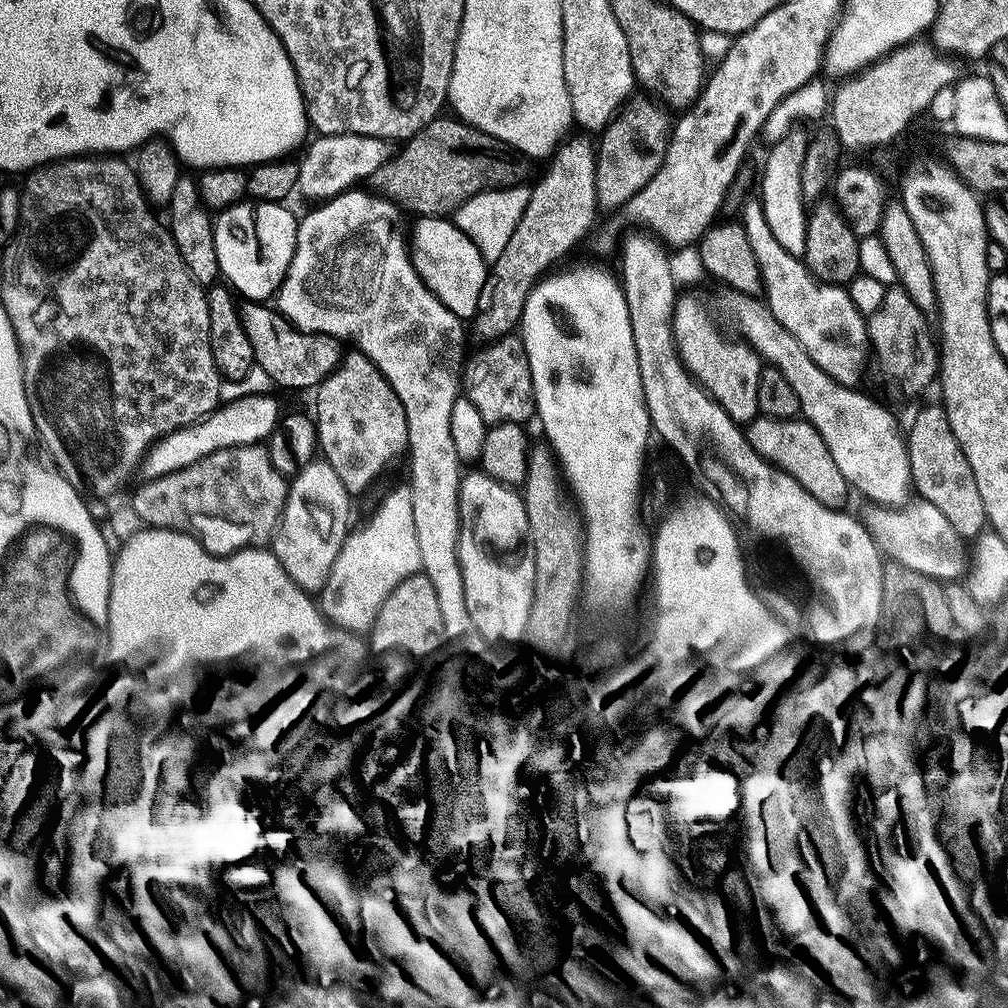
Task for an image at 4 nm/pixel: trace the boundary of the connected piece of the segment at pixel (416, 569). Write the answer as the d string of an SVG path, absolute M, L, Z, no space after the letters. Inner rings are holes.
M404 486L390 493L380 510L373 514L372 521L365 528L358 528L349 535L338 562L334 562L334 574L330 574L330 582L326 582L318 603L336 627L353 634L368 634L375 628L386 598L402 582L422 572L411 487Z

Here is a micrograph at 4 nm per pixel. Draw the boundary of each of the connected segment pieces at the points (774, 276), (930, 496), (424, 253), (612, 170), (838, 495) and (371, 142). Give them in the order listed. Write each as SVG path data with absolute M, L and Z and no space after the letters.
M752 198L745 206L742 223L750 238L750 246L754 246L764 279L763 295L774 318L778 318L778 322L782 322L782 326L802 342L806 354L810 354L810 358L814 358L816 365L830 374L830 378L840 384L859 385L864 363L870 360L870 324L854 306L851 291L844 286L821 284L801 257L786 254L786 250L778 246L774 234L770 234L770 226L766 226L764 205L759 199Z
M939 403L922 409L912 424L912 433L909 431L906 439L912 467L912 483L919 499L936 506L965 542L974 541L989 527L988 515L986 506L982 506L982 494L978 494L978 481L974 478L974 470L970 470L970 462L966 462L966 454L962 454L962 446L958 446L958 438L954 438L954 430L950 430L948 411Z
M426 216L415 221L416 225L410 228L410 247L412 249L412 264L418 274L433 294L438 297L458 319L472 322L480 311L479 300L482 298L483 288L487 284L490 264L483 254L474 246L472 239L466 235L451 219L438 216Z
M632 98L621 108L615 120L604 129L598 140L597 202L606 213L619 213L635 196L642 194L654 174L666 162L666 150L673 121L652 100Z
M760 416L747 425L746 435L750 446L760 457L806 486L806 490L810 490L818 502L837 510L849 507L850 489L846 478L842 478L842 470L834 466L834 458L830 458L830 450L826 450L822 434L818 434L818 430L814 430L807 420L775 420L769 416Z
M320 136L307 145L304 160L299 161L299 195L308 200L327 202L335 200L343 192L351 192L363 182L371 181L374 174L386 166L394 155L394 148L387 140L362 138L361 136Z

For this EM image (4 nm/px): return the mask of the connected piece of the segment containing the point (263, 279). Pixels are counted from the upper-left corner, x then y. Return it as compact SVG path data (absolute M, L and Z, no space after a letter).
M245 200L223 209L215 221L221 275L245 301L264 304L275 299L288 276L297 250L299 219L287 208L281 204Z

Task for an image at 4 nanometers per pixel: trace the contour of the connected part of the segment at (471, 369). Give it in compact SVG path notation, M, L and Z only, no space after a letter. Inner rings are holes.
M505 335L495 342L489 343L485 352L476 356L476 361L467 365L462 377L462 392L482 414L489 424L527 425L528 419L536 416L536 395L534 394L534 378L528 361L528 351L519 335Z

